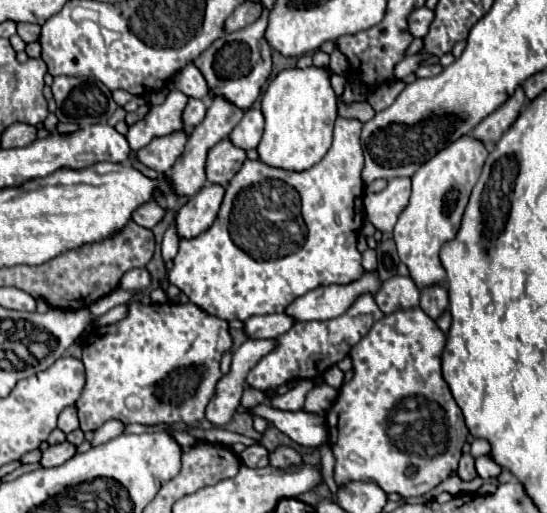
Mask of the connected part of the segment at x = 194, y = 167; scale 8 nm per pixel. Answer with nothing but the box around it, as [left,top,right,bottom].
[169,95,243,195]

